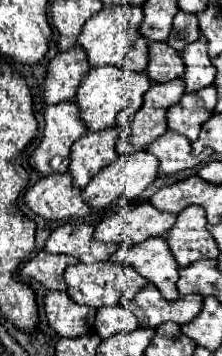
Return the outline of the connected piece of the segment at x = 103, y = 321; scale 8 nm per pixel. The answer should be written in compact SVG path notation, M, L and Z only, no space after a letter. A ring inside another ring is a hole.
M120 304L110 308L100 308L96 312L94 330L102 340L120 332L132 332L136 328L138 328L138 320L134 320L134 316L130 316L130 312L126 312Z

